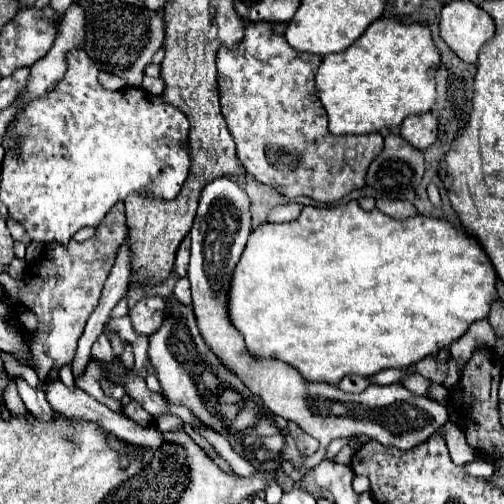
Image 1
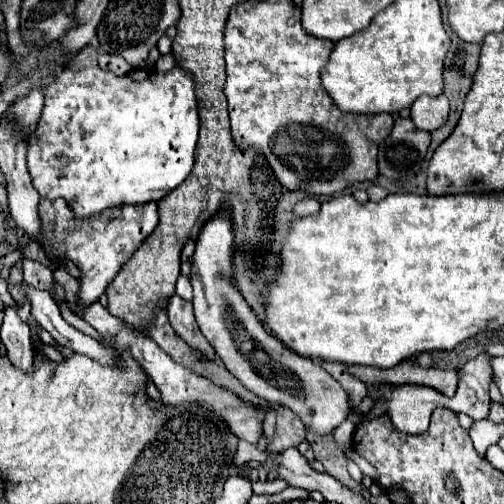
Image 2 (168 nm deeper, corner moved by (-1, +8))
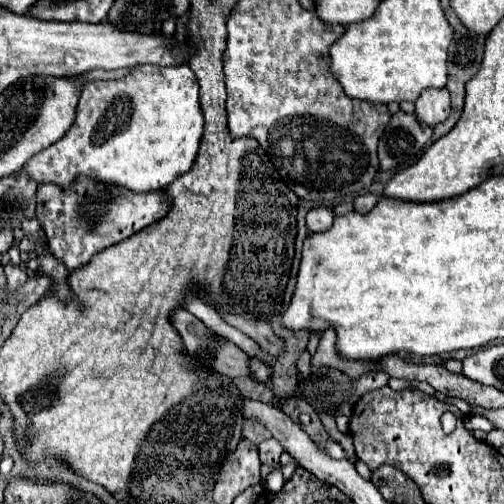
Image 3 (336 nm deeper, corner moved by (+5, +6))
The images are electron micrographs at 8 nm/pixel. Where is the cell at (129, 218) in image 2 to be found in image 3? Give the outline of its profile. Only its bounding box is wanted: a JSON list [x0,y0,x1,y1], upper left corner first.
[37,178,171,268]

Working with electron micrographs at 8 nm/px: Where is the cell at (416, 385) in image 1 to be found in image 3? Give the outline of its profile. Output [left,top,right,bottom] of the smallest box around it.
[465,416,495,432]

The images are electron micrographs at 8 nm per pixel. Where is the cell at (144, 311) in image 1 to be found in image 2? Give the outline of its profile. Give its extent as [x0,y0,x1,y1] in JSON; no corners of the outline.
[167,296,215,358]

